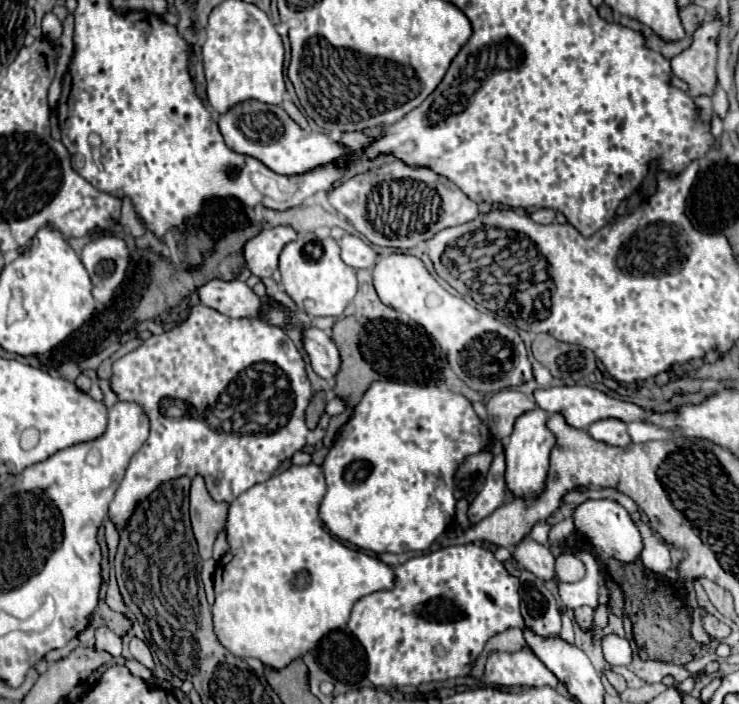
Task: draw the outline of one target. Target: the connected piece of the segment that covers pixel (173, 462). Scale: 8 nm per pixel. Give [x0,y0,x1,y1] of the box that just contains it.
[107,304,313,530]

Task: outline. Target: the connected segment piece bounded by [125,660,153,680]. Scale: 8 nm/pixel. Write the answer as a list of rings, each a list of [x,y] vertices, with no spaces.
[[[127,660],[125,666],[129,668],[129,672],[131,672],[133,676],[139,676],[139,678],[143,678],[143,680],[151,680],[151,678],[153,678],[153,672],[147,670],[143,664],[139,664],[137,660]]]

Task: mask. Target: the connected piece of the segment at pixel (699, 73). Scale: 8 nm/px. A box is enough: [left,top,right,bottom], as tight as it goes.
[671,20,721,96]

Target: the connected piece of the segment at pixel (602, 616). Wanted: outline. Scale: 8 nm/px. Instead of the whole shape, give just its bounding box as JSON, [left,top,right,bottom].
[595,604,609,630]

